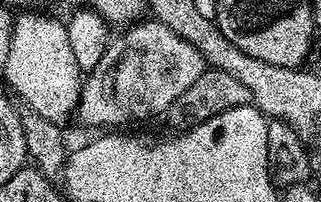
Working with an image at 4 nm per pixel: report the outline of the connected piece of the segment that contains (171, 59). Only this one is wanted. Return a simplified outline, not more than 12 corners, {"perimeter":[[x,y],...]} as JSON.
{"perimeter":[[157,19],[109,42],[75,116],[112,129],[163,116],[206,70]]}

